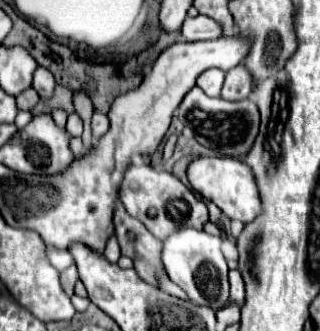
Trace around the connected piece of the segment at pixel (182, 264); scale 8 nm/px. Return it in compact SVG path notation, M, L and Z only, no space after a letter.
M181 228L163 242L163 264L169 278L187 292L189 300L199 306L209 306L215 312L229 306L229 280L227 262L221 252L221 238L205 230Z

